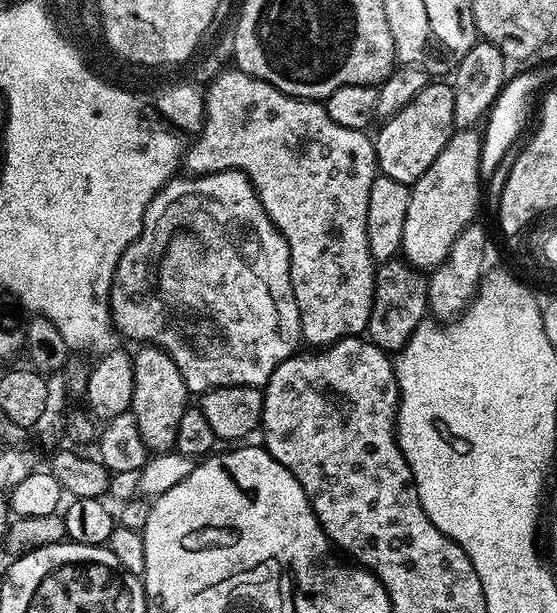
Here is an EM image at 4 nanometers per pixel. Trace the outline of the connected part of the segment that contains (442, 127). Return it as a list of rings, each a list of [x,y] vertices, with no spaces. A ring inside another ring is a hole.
[[[430,83],[406,107],[402,107],[393,117],[387,118],[384,125],[374,133],[376,146],[376,168],[390,179],[411,187],[417,179],[438,159],[438,151],[446,147],[456,124],[454,123],[454,91],[451,84]]]

